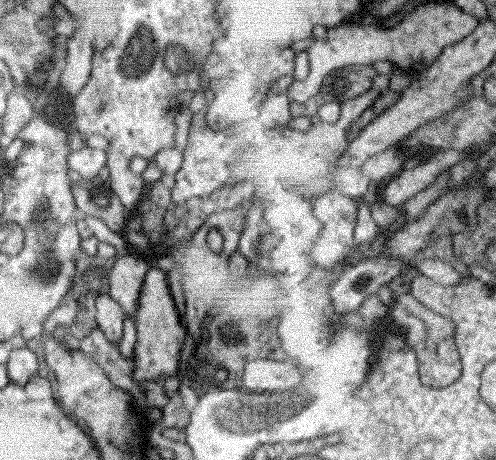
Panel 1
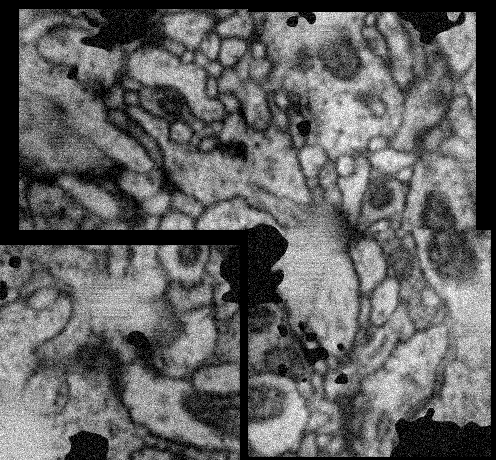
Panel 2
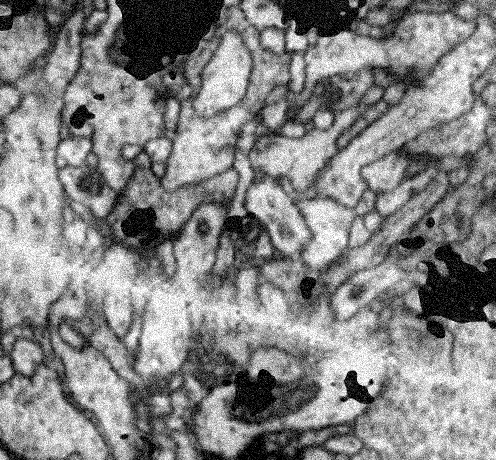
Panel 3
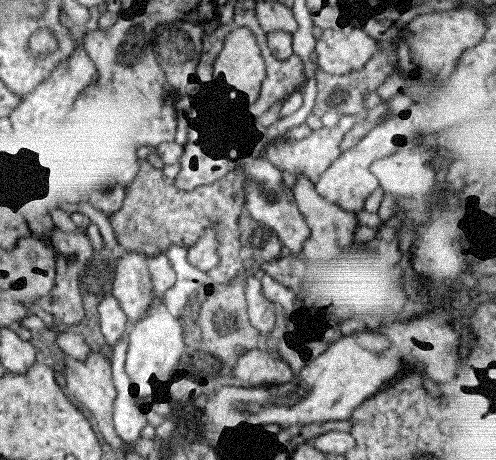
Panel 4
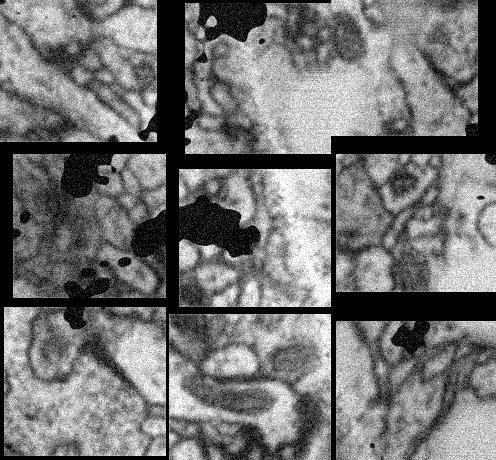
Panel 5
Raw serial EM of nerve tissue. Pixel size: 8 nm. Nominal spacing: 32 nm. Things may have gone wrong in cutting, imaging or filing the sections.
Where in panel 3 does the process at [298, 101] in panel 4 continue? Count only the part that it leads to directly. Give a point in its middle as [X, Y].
[272, 117]

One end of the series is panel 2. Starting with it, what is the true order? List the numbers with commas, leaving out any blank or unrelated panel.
2, 1, 3, 5, 4

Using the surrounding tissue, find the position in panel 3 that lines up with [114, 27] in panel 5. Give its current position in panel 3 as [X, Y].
[359, 49]

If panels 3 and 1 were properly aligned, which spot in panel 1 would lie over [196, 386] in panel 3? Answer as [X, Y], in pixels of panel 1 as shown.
[190, 395]

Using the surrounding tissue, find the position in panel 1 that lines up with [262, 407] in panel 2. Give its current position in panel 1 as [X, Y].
[230, 422]

